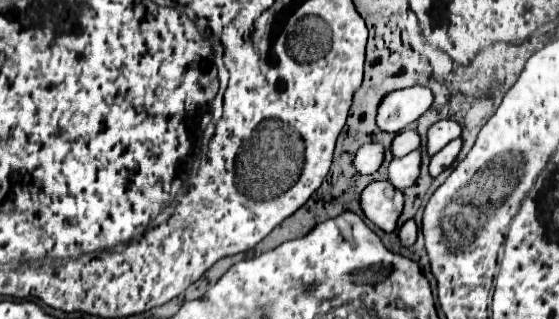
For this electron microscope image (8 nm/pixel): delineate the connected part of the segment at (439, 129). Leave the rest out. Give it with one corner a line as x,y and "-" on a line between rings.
440,120
436,124
432,124
428,128
428,142
426,142
426,148
428,148
428,154
432,156
434,152
442,150
448,142
456,140
460,136
460,124
454,122
454,120

